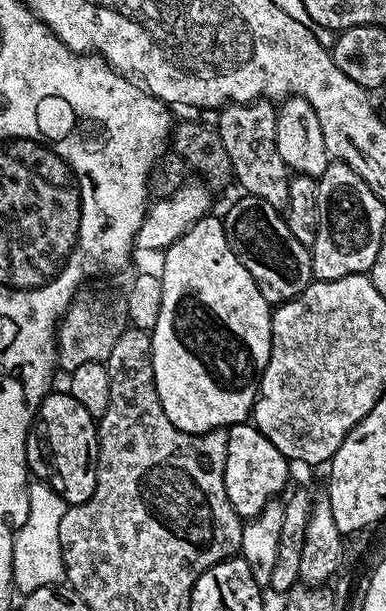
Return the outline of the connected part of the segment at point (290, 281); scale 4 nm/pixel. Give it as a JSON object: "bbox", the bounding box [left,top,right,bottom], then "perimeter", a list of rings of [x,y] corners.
{"bbox":[222,194,313,305],"perimeter":[[[244,194],[242,198],[222,216],[225,237],[241,265],[249,269],[249,277],[257,281],[261,297],[272,305],[287,303],[297,298],[313,281],[311,252],[289,233],[289,225],[280,208],[269,205],[269,201],[261,201],[256,195]]]}

